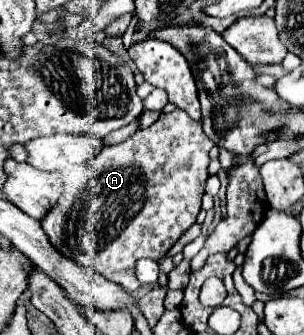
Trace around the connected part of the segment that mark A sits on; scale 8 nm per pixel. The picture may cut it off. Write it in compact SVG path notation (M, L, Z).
M173 110L161 113L153 126L137 130L125 142L109 146L91 160L91 180L79 198L73 198L73 204L69 204L69 198L59 198L59 202L41 220L49 242L59 254L73 260L75 264L95 270L107 280L123 286L127 292L135 292L141 286L141 282L135 278L135 262L139 258L151 258L155 262L161 260L177 242L177 238L197 222L205 180L209 176L209 150L213 146L215 144L203 132L201 122L189 118L187 112Z

